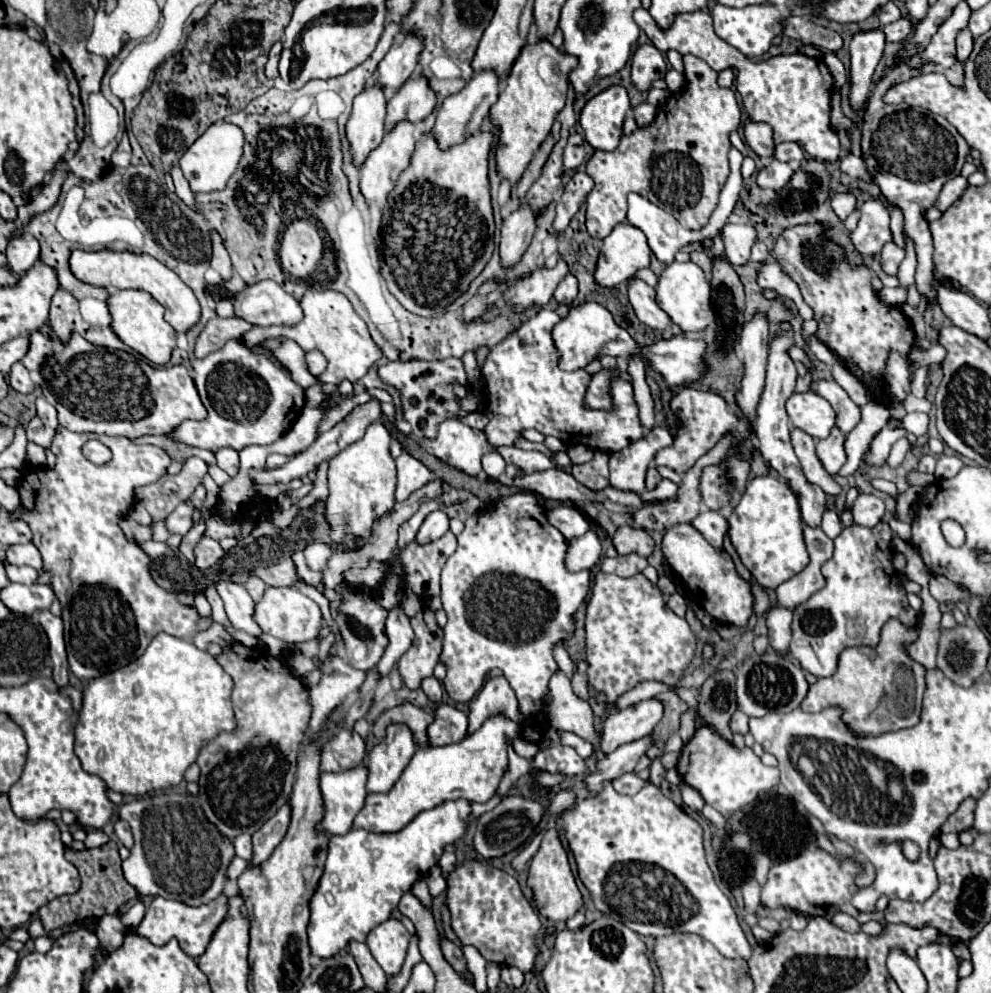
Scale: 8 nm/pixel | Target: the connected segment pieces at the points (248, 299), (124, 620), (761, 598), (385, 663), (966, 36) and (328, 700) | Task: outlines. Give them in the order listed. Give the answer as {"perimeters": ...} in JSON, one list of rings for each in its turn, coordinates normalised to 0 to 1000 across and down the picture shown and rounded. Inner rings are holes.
{"perimeters":[[[[263,282],[237,296],[235,310],[237,318],[257,328],[294,328],[306,320],[302,304],[275,282]]],[[[66,431],[58,433],[49,451],[58,459],[55,469],[45,469],[39,473],[33,471],[21,481],[17,489],[21,510],[13,514],[13,518],[17,518],[17,522],[21,522],[31,532],[31,546],[37,550],[43,562],[43,572],[39,578],[51,580],[49,590],[62,606],[62,622],[66,628],[66,649],[72,677],[80,685],[92,685],[140,663],[158,636],[166,636],[183,645],[193,645],[203,634],[211,634],[215,622],[203,620],[197,610],[183,608],[177,596],[162,592],[154,582],[154,562],[146,558],[138,546],[122,538],[120,526],[136,508],[136,491],[158,485],[173,467],[171,457],[152,447],[134,447],[124,439],[112,441],[102,437],[78,437]],[[92,441],[98,441],[112,451],[114,463],[110,467],[96,469],[84,461],[82,449]]],[[[762,588],[762,612],[760,614],[762,618],[772,618],[774,612],[776,612],[776,604],[772,600],[772,594],[766,588]]],[[[401,606],[393,614],[388,636],[391,636],[391,642],[393,642],[393,651],[391,651],[386,663],[380,669],[382,675],[384,675],[384,681],[391,681],[395,671],[415,651],[415,645],[417,645],[417,632],[415,632],[413,622],[409,622],[409,614],[405,614],[405,606]]],[[[978,28],[970,30],[970,34],[966,36],[966,58],[972,62],[978,58],[980,54],[980,48],[982,48],[982,34]]],[[[330,663],[326,671],[326,681],[320,693],[312,693],[316,719],[312,725],[312,737],[322,735],[332,717],[348,707],[356,695],[360,695],[368,685],[368,677],[354,673],[344,663]]]]}

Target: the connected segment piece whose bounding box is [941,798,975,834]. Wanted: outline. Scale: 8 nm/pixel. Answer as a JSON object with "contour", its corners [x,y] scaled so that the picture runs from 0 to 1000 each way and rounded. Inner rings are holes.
{"contour":[[[976,804],[968,814],[966,818],[962,818],[956,828],[952,830],[950,838],[974,838],[974,836],[982,836],[982,816],[984,816],[984,806],[982,804]]]}

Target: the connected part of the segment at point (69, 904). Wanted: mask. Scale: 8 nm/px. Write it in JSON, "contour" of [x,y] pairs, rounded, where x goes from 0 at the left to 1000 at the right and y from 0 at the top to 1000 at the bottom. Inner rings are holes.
{"contour":[[[114,846],[110,850],[106,850],[102,854],[94,854],[94,856],[82,856],[80,858],[80,856],[68,854],[66,864],[80,876],[82,894],[80,894],[80,898],[76,898],[72,902],[55,904],[53,908],[49,908],[37,916],[37,924],[41,926],[41,931],[47,939],[58,937],[58,935],[72,931],[72,928],[78,928],[78,926],[102,924],[106,920],[118,920],[124,910],[128,910],[130,906],[136,906],[140,902],[138,896],[132,890],[128,890],[124,884],[122,864],[118,858],[118,850]]]}

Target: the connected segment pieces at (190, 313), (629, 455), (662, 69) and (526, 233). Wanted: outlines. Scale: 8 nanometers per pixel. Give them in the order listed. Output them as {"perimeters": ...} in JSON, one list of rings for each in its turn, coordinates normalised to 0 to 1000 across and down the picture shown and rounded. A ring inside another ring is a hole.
{"perimeters":[[[[74,252],[70,258],[70,270],[72,276],[82,282],[90,284],[92,288],[102,288],[106,292],[110,290],[138,290],[150,294],[164,310],[166,310],[166,322],[179,332],[189,334],[199,322],[201,322],[201,304],[195,298],[195,292],[166,266],[156,262],[150,256],[136,256],[136,254],[116,254],[116,252],[98,252],[98,254],[86,254],[86,252]]],[[[663,429],[629,455],[619,457],[615,461],[617,489],[641,497],[651,495],[651,475],[655,471],[655,465],[659,465],[661,455],[675,449],[679,449],[677,435],[671,433],[671,429]]],[[[645,44],[639,54],[637,79],[645,91],[655,91],[657,83],[669,79],[673,73],[673,64],[669,54],[659,44]]],[[[526,207],[520,216],[516,216],[508,224],[508,244],[504,246],[504,258],[506,258],[506,270],[514,272],[518,270],[530,256],[530,252],[536,246],[536,240],[542,232],[540,226],[540,213],[534,207]]]]}

